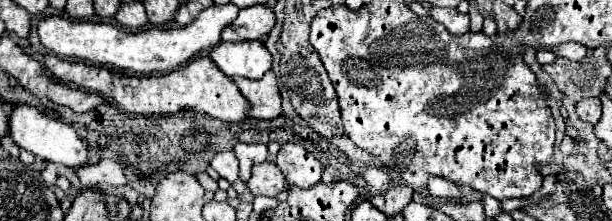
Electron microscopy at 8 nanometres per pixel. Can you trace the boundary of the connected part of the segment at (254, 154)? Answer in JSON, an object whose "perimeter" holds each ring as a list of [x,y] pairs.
{"perimeter":[[[237,143],[233,147],[237,159],[239,159],[239,177],[247,181],[251,177],[251,167],[257,163],[263,163],[267,159],[267,145],[247,145],[247,143]]]}

